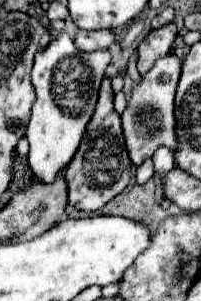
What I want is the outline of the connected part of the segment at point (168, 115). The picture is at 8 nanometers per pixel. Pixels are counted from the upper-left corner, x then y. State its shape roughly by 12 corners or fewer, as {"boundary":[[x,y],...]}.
{"boundary":[[160,57],[122,113],[136,167],[178,149],[174,95],[182,61]]}

